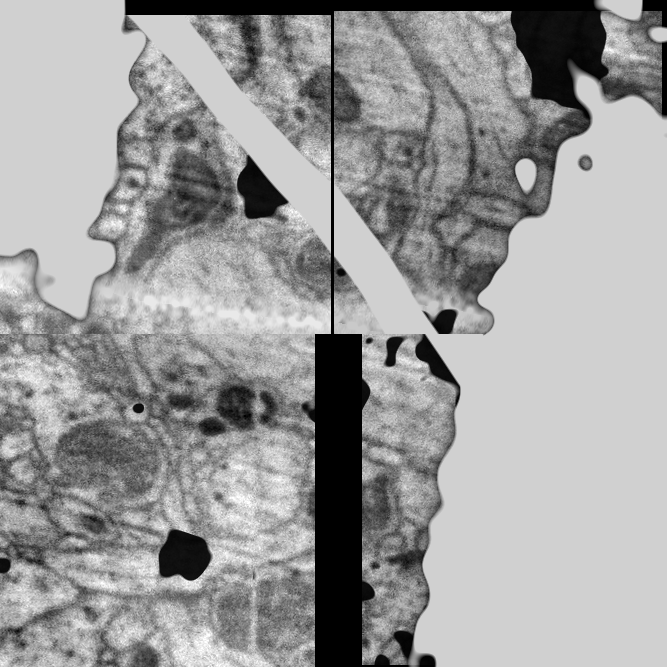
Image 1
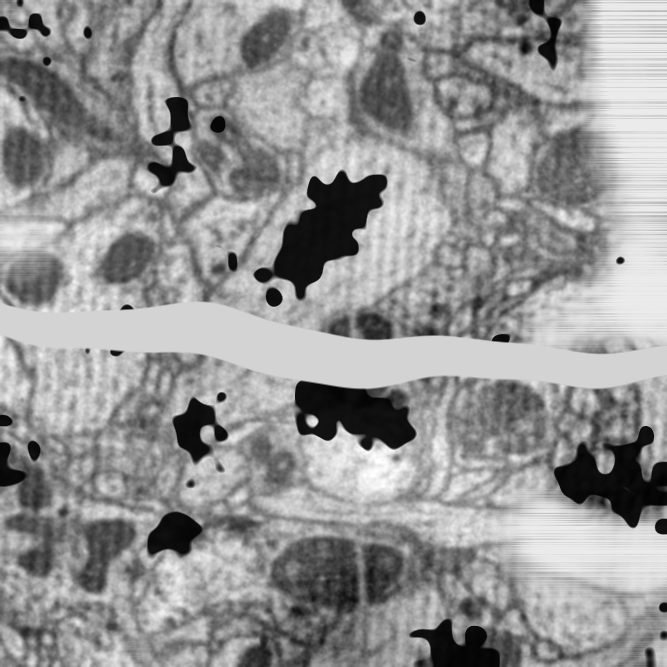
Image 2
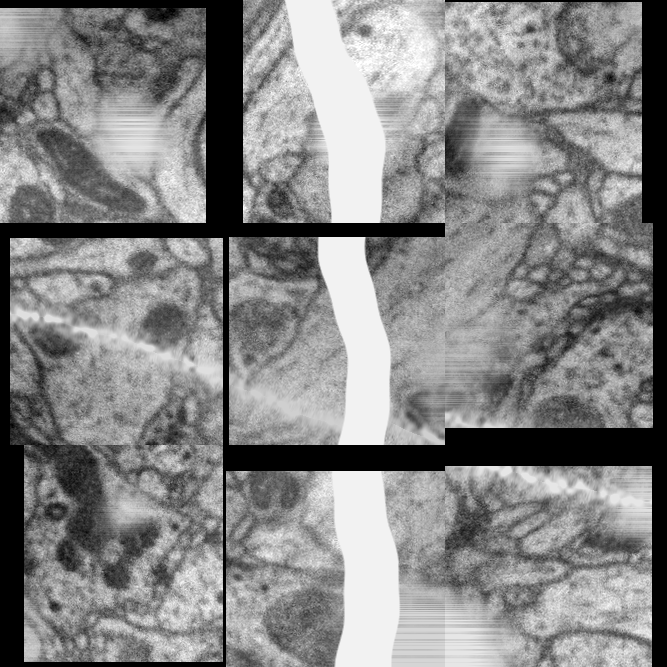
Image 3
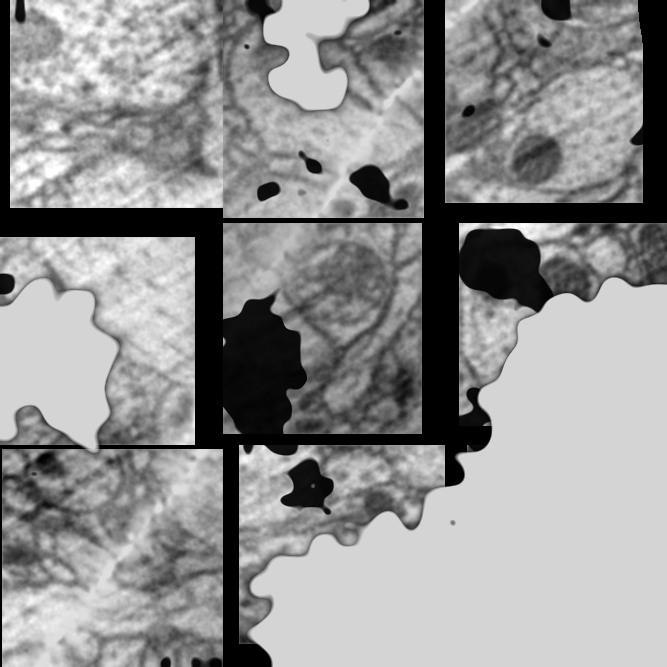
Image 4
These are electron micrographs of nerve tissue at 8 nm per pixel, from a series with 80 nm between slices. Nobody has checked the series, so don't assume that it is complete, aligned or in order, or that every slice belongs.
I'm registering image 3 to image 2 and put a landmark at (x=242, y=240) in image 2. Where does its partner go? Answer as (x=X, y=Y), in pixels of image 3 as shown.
(x=283, y=324)

